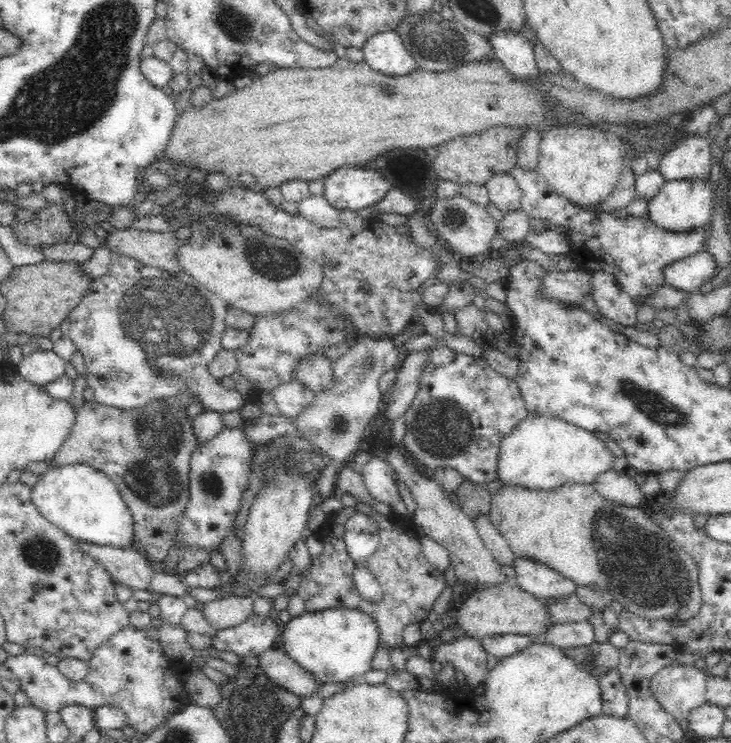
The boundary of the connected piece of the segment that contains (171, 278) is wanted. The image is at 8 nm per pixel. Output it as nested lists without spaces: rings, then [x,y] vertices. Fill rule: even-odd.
[[[111,252],[111,255],[112,261],[110,262],[108,273],[92,281],[90,290],[86,292],[82,300],[70,311],[66,320],[63,320],[59,324],[63,336],[70,338],[72,343],[76,346],[76,349],[82,353],[84,366],[86,368],[85,377],[88,383],[87,386],[94,390],[94,400],[97,403],[119,409],[137,409],[150,401],[173,397],[182,391],[186,391],[190,393],[190,397],[192,397],[193,401],[199,401],[202,404],[204,410],[216,412],[239,411],[246,403],[253,402],[253,398],[249,399],[248,396],[242,395],[236,389],[228,389],[218,383],[217,379],[209,373],[207,367],[223,350],[221,341],[227,329],[225,323],[226,311],[230,307],[227,302],[224,302],[216,293],[208,291],[202,284],[193,280],[186,273],[170,273],[152,266],[142,265],[138,260],[135,260],[135,258],[124,254],[121,256],[118,252]]]

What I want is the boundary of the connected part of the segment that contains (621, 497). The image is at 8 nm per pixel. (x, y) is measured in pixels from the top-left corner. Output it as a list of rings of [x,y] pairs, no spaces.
[[[614,469],[600,473],[592,487],[602,498],[627,507],[640,504],[644,495],[639,489],[639,479],[631,478],[627,473],[619,473]]]

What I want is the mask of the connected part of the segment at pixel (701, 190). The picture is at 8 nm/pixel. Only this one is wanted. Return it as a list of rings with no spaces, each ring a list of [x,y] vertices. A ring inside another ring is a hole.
[[[672,180],[665,182],[660,192],[648,203],[647,218],[654,226],[670,233],[702,229],[713,214],[712,186],[708,180]]]

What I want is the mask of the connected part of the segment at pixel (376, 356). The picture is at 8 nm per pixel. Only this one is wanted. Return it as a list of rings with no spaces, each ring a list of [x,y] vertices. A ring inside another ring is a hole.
[[[408,325],[400,332],[400,335],[394,338],[366,335],[365,338],[351,341],[350,350],[346,354],[342,354],[335,362],[331,362],[331,387],[315,392],[314,400],[309,407],[304,408],[299,415],[290,417],[292,424],[298,429],[299,437],[310,442],[322,455],[330,456],[332,462],[338,466],[344,465],[354,457],[358,450],[358,442],[362,442],[362,436],[366,432],[366,426],[382,408],[380,407],[382,391],[379,389],[379,380],[385,372],[396,370],[404,357],[405,345],[412,338],[411,330],[407,330],[407,328]]]

